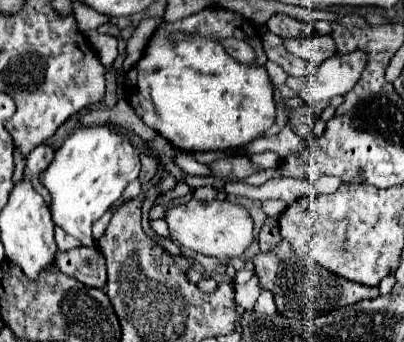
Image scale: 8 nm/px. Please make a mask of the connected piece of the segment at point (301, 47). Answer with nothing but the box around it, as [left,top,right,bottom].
[284,36,336,66]

